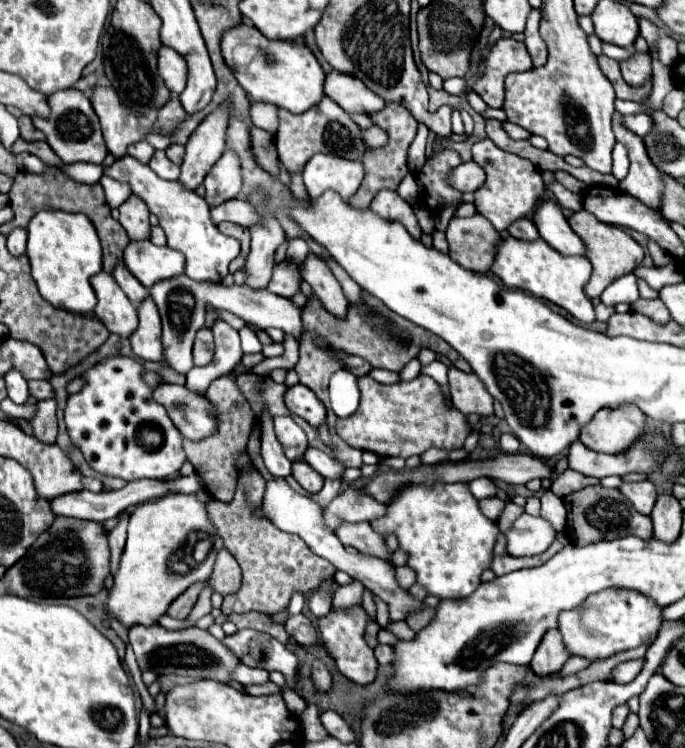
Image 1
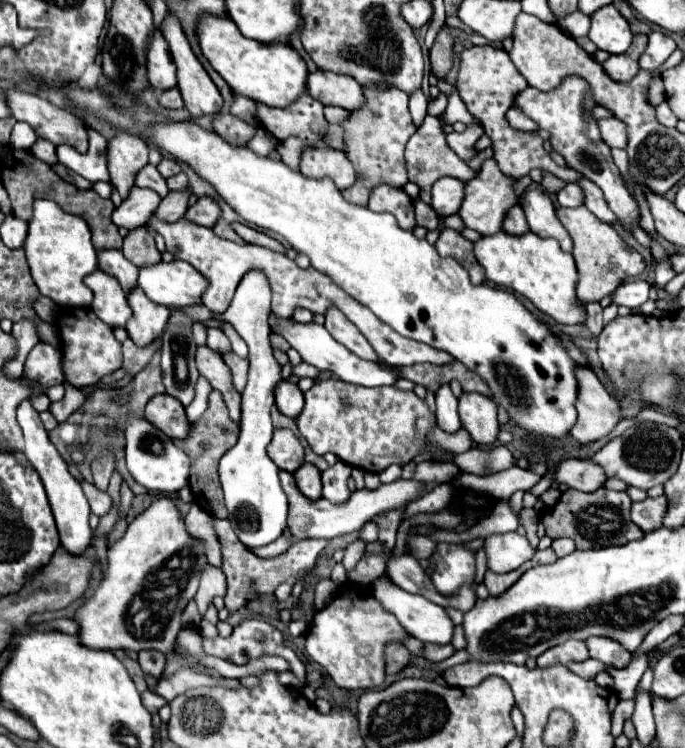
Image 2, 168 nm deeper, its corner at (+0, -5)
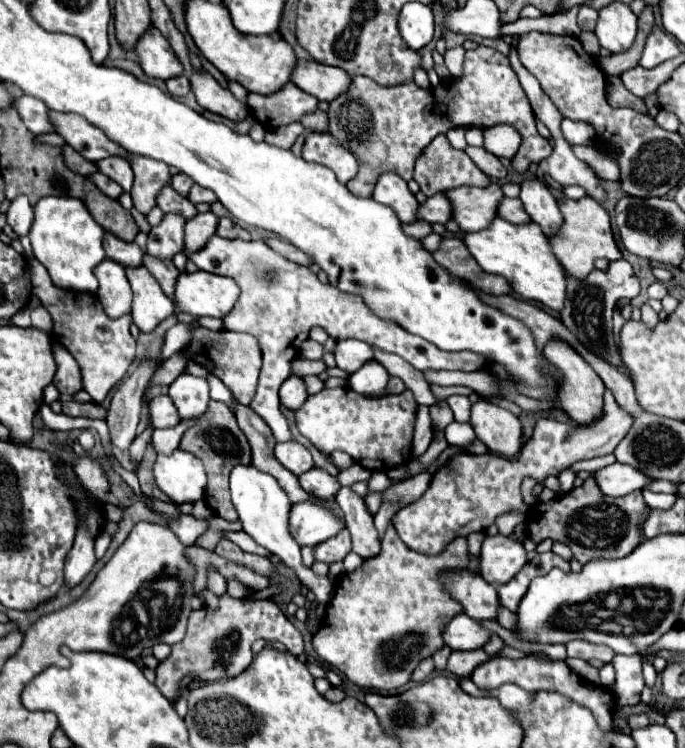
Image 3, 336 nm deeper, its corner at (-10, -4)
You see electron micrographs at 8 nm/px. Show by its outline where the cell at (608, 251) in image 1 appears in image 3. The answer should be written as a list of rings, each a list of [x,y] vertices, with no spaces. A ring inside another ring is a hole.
[[[561,197],[557,203],[563,213],[563,229],[551,235],[549,241],[557,259],[567,269],[567,273],[571,273],[573,277],[587,277],[587,273],[591,273],[595,267],[595,259],[599,257],[605,257],[609,261],[621,259],[621,251],[615,245],[615,239],[611,233],[609,215],[593,197],[583,197],[577,201]]]

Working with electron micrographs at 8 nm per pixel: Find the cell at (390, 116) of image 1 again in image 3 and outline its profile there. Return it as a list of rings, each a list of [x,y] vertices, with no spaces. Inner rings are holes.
[[[491,47],[467,51],[461,77],[441,81],[437,87],[429,89],[421,89],[415,81],[381,87],[373,79],[355,75],[349,89],[329,103],[327,115],[329,133],[339,145],[351,151],[359,163],[359,173],[347,183],[347,189],[357,197],[371,197],[375,181],[383,171],[395,171],[409,181],[417,157],[437,135],[447,131],[445,127],[487,129],[499,123],[513,125],[523,137],[517,155],[511,159],[519,173],[525,173],[533,163],[541,163],[553,151],[549,141],[541,137],[535,127],[529,99],[521,89],[509,59]]]

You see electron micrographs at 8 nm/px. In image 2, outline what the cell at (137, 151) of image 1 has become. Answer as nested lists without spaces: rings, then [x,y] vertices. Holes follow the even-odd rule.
[[[145,164],[145,166],[137,172],[137,176],[135,176],[135,186],[139,186],[139,188],[151,188],[151,190],[155,190],[161,198],[169,192],[169,188],[167,188],[167,184],[165,184],[165,178],[159,174],[157,166],[153,166],[153,164]]]

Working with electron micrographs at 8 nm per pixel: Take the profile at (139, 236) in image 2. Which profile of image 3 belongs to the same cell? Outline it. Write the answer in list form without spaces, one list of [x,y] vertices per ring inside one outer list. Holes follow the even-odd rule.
[[[143,257],[143,265],[151,271],[151,275],[159,281],[163,293],[175,303],[175,283],[177,283],[177,277],[179,277],[179,271],[177,267],[173,265],[173,261],[155,261],[151,257]]]

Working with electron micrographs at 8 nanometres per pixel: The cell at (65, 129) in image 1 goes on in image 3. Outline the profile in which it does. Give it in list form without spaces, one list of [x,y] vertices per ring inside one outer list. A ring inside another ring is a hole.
[[[107,157],[107,159],[103,159],[103,161],[97,161],[97,167],[99,167],[99,171],[105,173],[109,179],[117,181],[127,193],[131,191],[135,175],[133,175],[133,169],[131,169],[131,165],[129,165],[127,161],[123,161],[121,157]]]

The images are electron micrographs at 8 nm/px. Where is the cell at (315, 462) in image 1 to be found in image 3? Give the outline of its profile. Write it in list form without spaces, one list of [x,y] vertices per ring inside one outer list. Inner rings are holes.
[[[341,487],[335,501],[345,513],[345,523],[353,539],[353,551],[363,559],[377,557],[381,553],[381,539],[373,527],[373,517],[367,513],[363,497],[353,493],[349,487]]]

